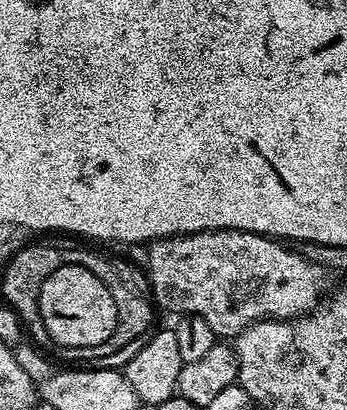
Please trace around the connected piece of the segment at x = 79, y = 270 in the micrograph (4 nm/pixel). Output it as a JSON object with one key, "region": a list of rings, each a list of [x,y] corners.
{"region":[[[63,265],[41,285],[39,311],[54,346],[64,348],[105,345],[107,335],[115,331],[117,312],[111,291],[103,287],[91,271],[79,265]]]}

